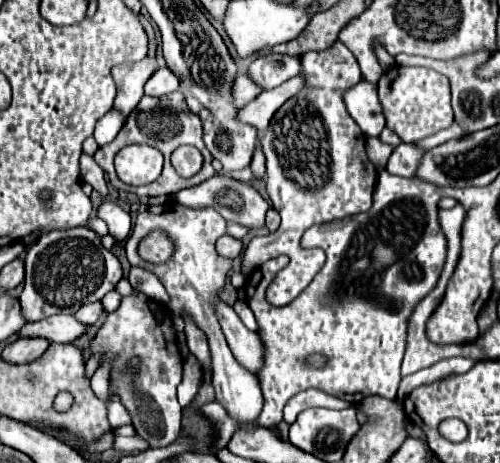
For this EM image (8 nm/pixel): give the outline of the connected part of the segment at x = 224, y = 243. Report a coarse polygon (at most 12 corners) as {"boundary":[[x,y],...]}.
{"boundary":[[229,235],[217,239],[217,253],[235,259],[243,251],[243,243]]}

